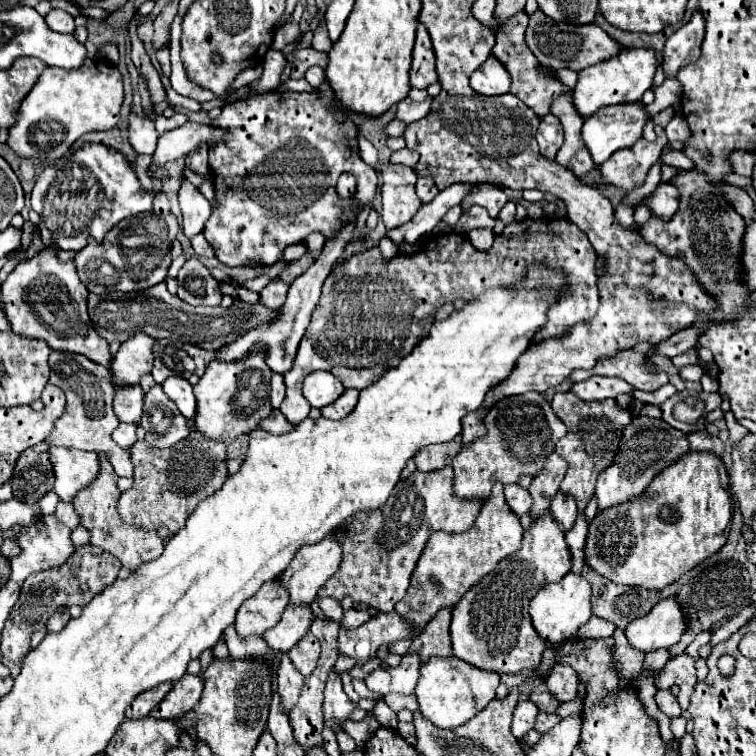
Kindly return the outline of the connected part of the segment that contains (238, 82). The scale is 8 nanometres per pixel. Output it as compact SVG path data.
M258 65L258 67L248 67L248 69L240 71L240 73L236 75L236 79L234 79L234 85L232 85L232 91L230 91L230 93L234 93L236 89L240 89L242 85L250 85L250 83L258 81L260 75L262 75L262 67L260 67L260 65Z

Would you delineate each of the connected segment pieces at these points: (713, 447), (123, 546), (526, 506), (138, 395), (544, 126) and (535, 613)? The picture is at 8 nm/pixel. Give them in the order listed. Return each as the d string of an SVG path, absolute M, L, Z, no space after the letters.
M694 431L694 433L688 433L686 439L688 439L692 451L712 451L712 453L716 453L718 457L722 457L724 443L722 443L718 437L708 435L706 431Z
M100 457L100 475L96 477L94 485L86 487L82 493L78 493L78 497L74 497L72 505L80 517L80 525L90 531L90 543L112 553L116 559L120 559L122 567L126 567L128 571L134 571L140 563L154 561L156 557L160 557L164 543L156 535L156 531L134 529L132 525L126 525L124 521L120 521L116 513L116 501L120 497L120 489L116 481L118 481L118 475L114 473L110 461L106 461L106 457Z
M514 483L514 485L506 485L506 487L504 487L504 495L506 495L506 503L510 505L510 509L512 509L518 517L530 511L530 507L532 507L532 497L530 497L528 489L524 489L524 487L520 487L518 483Z
M134 385L134 389L122 389L122 393L116 393L114 413L120 419L120 423L140 425L140 419L144 413L144 391L140 389L140 385Z
M546 115L540 119L536 141L540 145L540 153L546 159L556 157L558 149L562 147L562 141L564 141L564 131L562 131L562 125L560 125L556 115Z
M566 573L560 581L544 585L530 601L530 617L536 633L548 643L560 643L578 633L580 625L590 619L590 585L582 575Z

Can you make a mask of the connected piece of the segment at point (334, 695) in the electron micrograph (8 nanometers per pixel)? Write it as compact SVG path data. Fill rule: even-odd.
M332 669L330 677L328 677L328 683L326 683L326 689L324 689L324 705L322 705L324 725L330 727L334 733L338 733L338 731L342 731L342 723L348 721L350 713L356 707L362 707L362 709L367 709L370 712L374 708L376 701L378 699L361 698L358 703L352 703L348 699L348 695L342 691L340 677Z

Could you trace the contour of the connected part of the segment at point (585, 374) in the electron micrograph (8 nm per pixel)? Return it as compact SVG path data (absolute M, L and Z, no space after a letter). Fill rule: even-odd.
M620 351L614 357L602 357L596 361L596 365L590 371L572 371L570 381L578 383L588 379L590 375L608 375L608 377L620 377L628 381L634 389L654 391L668 383L668 375L660 369L656 369L650 359L646 359L642 353L632 351Z

